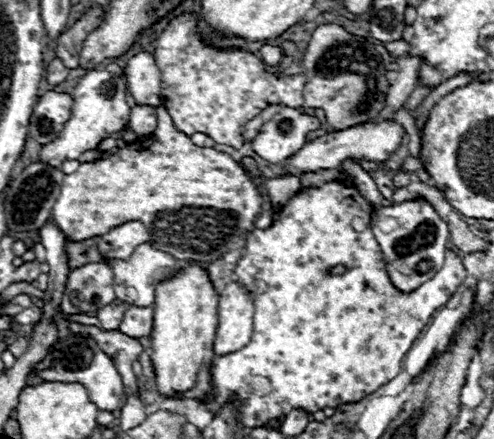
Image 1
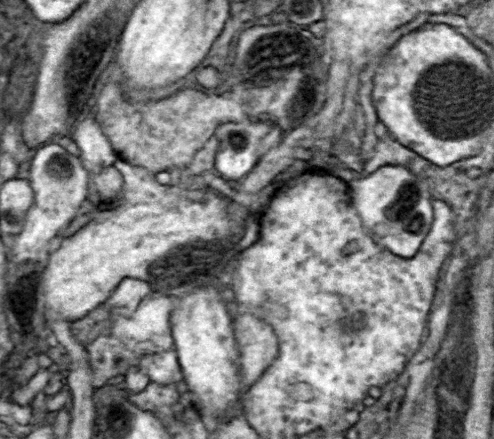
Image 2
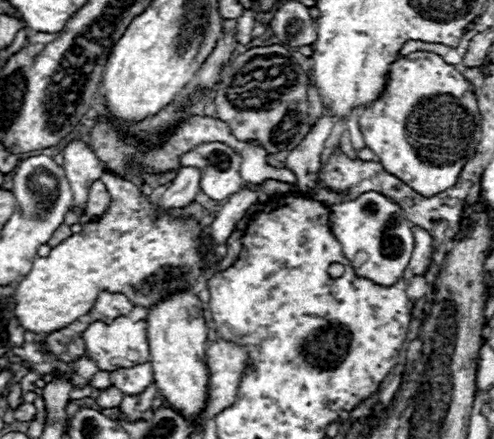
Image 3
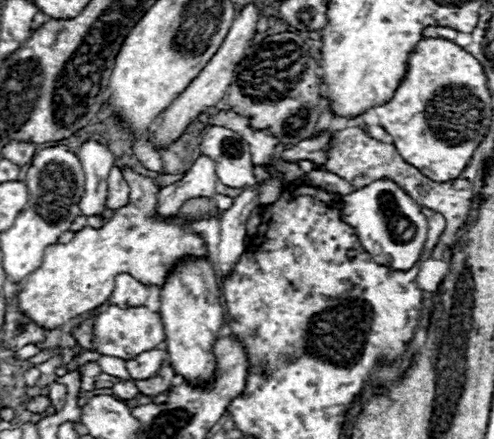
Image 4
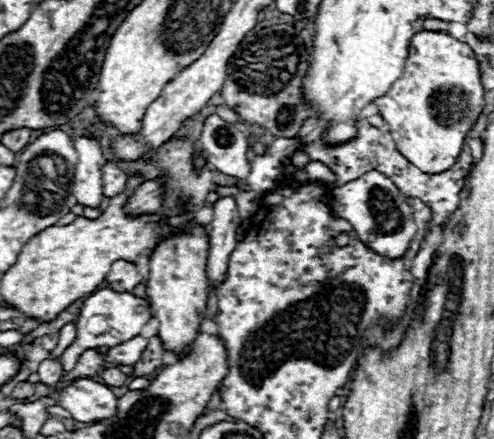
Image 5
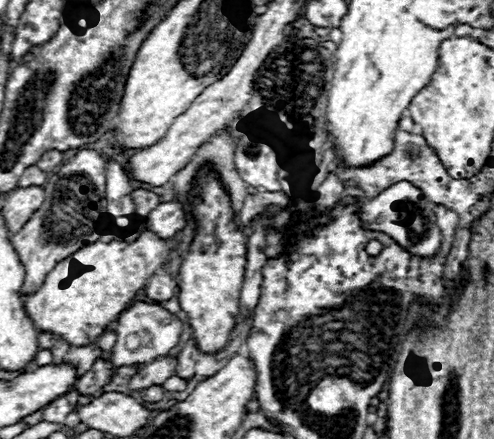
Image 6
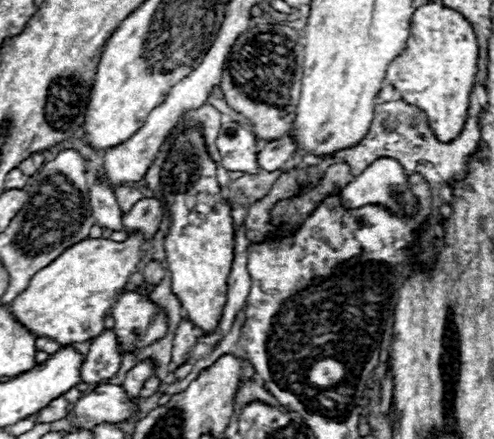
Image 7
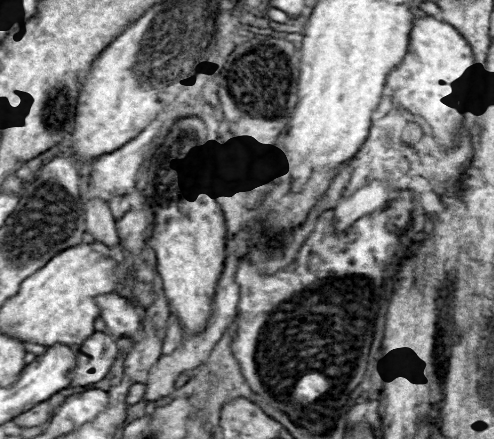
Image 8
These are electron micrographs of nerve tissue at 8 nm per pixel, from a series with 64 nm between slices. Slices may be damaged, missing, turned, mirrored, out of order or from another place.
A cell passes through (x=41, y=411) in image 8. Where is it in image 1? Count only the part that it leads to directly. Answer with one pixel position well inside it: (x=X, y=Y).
(x=29, y=317)

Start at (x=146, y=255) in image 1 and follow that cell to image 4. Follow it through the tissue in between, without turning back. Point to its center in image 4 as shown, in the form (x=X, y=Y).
(x=124, y=333)

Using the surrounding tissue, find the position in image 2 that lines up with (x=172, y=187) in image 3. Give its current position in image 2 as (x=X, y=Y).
(x=187, y=170)

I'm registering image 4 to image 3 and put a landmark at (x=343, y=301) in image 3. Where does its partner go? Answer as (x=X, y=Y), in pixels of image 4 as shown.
(x=359, y=288)

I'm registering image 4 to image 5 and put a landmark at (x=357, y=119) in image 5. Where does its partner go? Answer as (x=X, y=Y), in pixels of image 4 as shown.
(x=362, y=128)

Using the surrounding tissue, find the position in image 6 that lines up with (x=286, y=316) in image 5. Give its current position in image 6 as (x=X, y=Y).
(x=321, y=328)

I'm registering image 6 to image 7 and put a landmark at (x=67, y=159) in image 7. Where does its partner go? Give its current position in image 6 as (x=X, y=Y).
(x=87, y=163)

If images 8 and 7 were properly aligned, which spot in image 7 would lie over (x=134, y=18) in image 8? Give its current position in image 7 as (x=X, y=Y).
(x=134, y=12)

